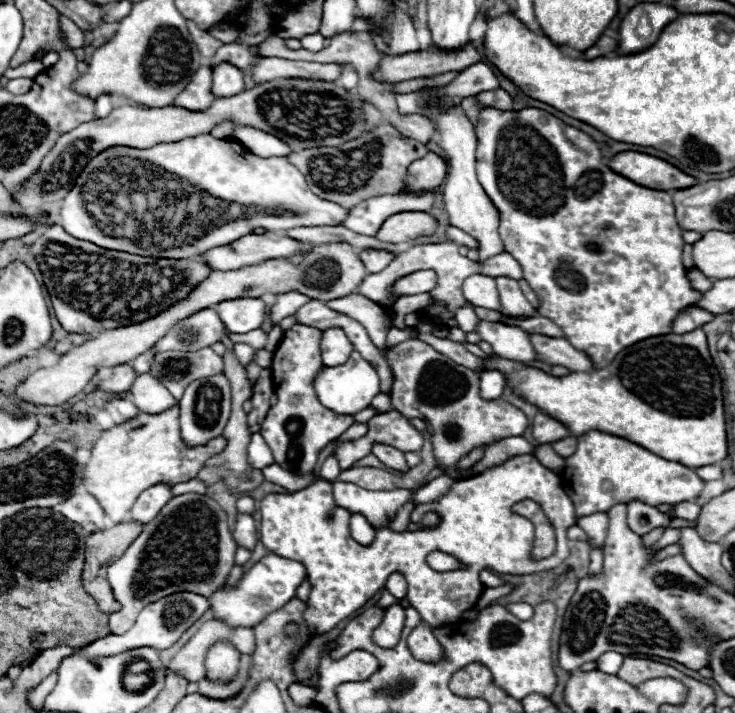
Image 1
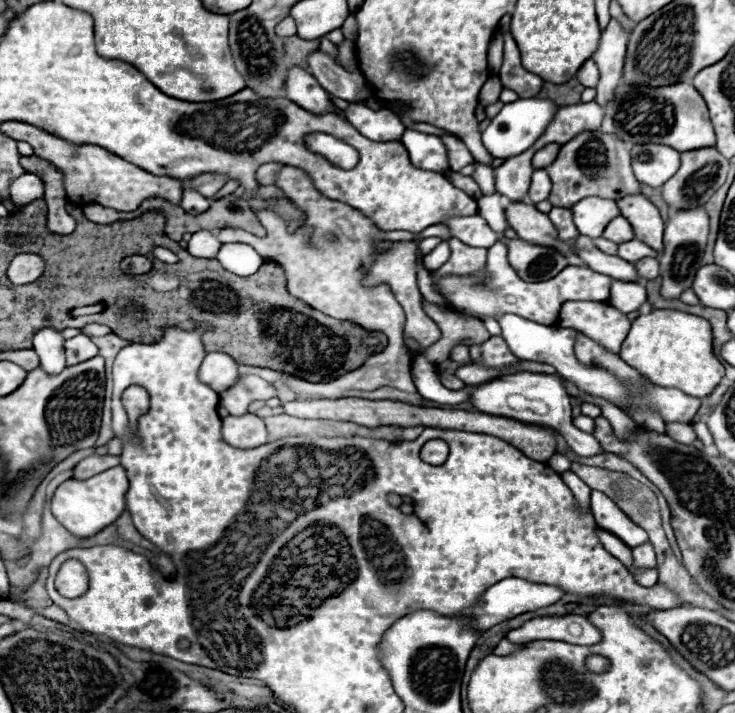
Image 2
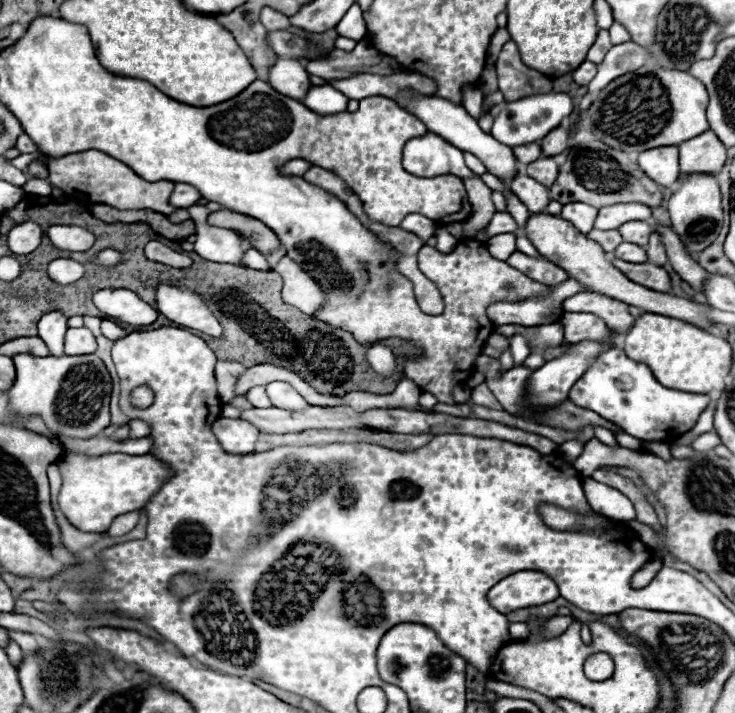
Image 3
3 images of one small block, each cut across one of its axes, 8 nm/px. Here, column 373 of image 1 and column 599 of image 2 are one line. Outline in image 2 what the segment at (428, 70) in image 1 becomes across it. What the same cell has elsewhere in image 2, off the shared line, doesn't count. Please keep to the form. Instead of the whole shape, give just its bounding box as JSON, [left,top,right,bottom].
[576,60,600,88]

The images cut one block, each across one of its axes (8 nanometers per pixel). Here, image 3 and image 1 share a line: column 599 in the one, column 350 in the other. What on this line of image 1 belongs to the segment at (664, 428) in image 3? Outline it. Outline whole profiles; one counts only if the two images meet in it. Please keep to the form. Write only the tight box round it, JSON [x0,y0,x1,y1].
[316,350,380,414]

